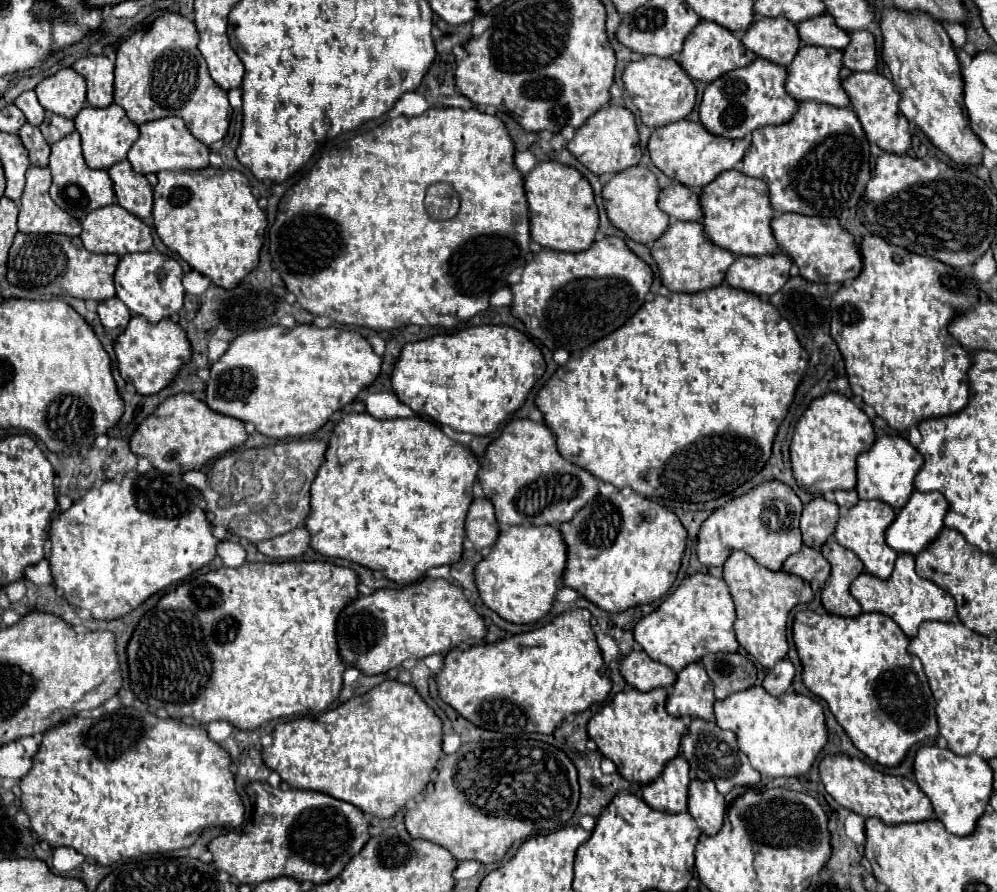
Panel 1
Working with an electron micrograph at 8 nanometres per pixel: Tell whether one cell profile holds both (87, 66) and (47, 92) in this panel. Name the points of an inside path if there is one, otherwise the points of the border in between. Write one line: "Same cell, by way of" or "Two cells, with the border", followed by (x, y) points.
Two cells, with the border (71, 68), (75, 69), (86, 80), (87, 106)

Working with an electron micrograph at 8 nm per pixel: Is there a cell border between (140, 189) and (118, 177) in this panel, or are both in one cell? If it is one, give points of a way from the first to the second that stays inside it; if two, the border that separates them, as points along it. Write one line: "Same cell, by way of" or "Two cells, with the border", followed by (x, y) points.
Same cell, by way of (140, 181)

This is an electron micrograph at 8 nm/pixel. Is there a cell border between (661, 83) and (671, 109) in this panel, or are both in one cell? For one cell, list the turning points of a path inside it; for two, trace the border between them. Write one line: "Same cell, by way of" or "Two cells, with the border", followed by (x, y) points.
Same cell, by way of (660, 97)

